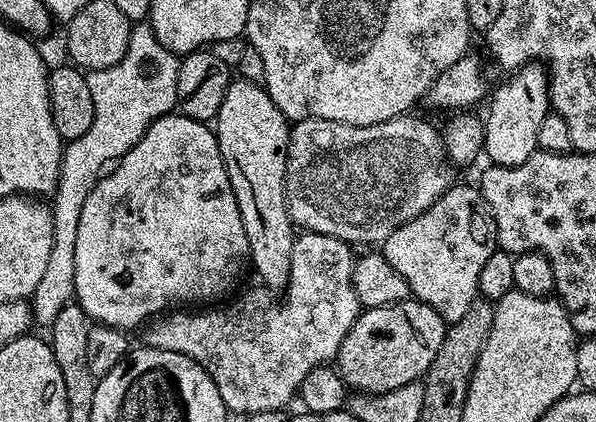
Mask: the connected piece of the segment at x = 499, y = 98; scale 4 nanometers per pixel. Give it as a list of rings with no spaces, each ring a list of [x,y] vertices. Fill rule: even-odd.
[[[529,62],[508,73],[499,87],[492,89],[486,103],[483,151],[492,165],[516,167],[538,150],[537,135],[541,120],[551,110],[551,93],[547,87],[547,72],[539,62]]]

